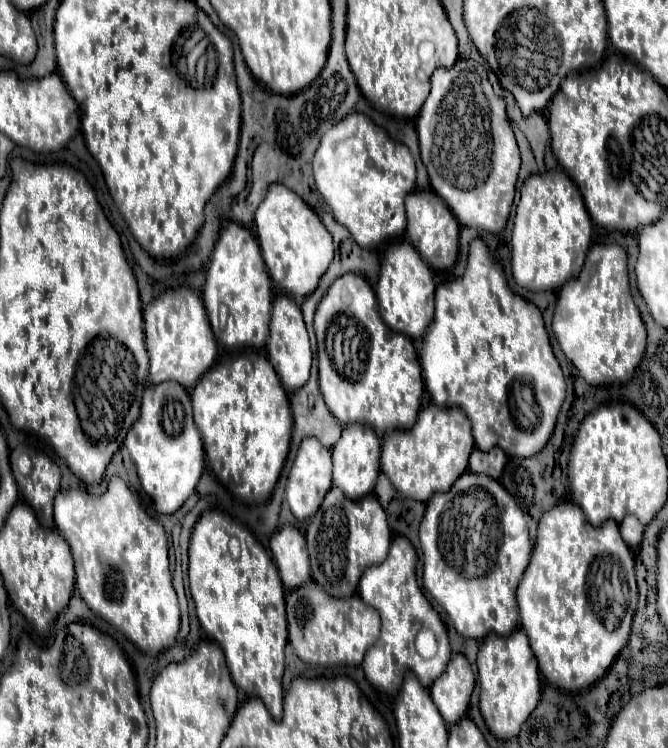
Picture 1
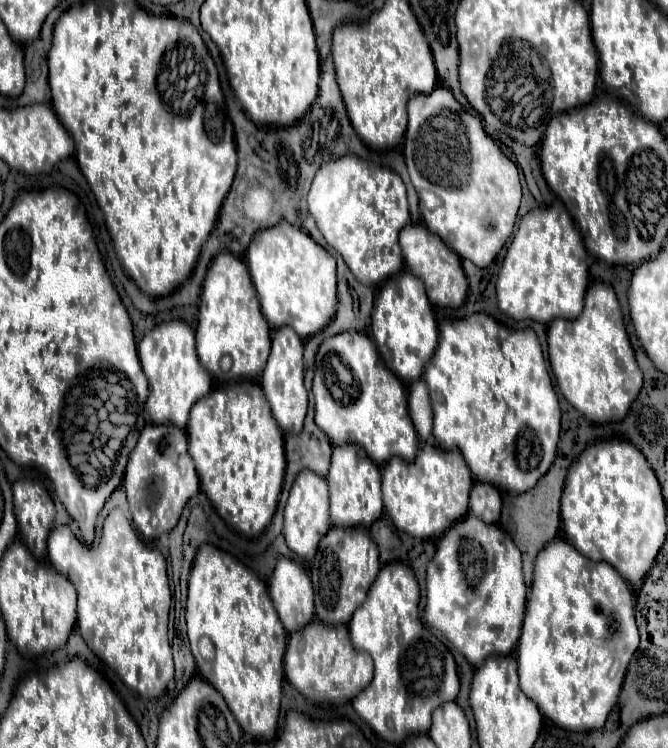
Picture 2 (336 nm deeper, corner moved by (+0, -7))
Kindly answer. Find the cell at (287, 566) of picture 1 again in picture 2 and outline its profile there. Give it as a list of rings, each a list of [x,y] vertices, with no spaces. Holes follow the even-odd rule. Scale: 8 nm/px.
[[[281,558],[269,582],[273,606],[287,632],[301,630],[315,616],[313,586],[307,572],[289,558]]]

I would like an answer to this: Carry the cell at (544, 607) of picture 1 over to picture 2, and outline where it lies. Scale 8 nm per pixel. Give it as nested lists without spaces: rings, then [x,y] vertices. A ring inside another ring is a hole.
[[[559,538],[539,552],[517,646],[519,686],[555,726],[571,732],[585,732],[603,728],[607,722],[607,716],[619,698],[629,660],[639,644],[633,604],[633,592],[611,564],[593,562]],[[611,618],[617,620],[617,630],[613,634],[609,632]]]

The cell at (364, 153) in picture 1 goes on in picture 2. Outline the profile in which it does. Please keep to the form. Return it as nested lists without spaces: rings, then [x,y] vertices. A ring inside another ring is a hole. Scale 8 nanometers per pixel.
[[[347,154],[319,168],[307,200],[309,212],[327,244],[343,256],[361,284],[379,286],[401,272],[403,256],[399,250],[399,230],[409,222],[409,208],[405,186],[397,172]]]

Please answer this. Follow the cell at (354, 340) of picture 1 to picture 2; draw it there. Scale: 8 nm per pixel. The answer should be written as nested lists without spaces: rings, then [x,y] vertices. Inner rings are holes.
[[[347,332],[347,334],[337,334],[337,336],[331,336],[331,338],[325,338],[319,352],[317,352],[317,360],[315,360],[315,376],[313,376],[313,398],[315,398],[315,424],[331,438],[331,444],[333,446],[343,446],[347,442],[355,442],[359,446],[363,446],[365,454],[369,454],[369,458],[375,462],[375,464],[385,464],[391,456],[399,456],[403,458],[405,462],[413,462],[415,460],[415,454],[417,454],[417,432],[413,428],[413,422],[411,422],[411,416],[409,416],[409,406],[407,406],[407,394],[405,394],[405,386],[401,384],[399,378],[395,378],[395,374],[391,374],[385,366],[383,366],[383,360],[379,358],[379,352],[375,350],[375,344],[371,342],[369,336],[361,334],[361,332]]]

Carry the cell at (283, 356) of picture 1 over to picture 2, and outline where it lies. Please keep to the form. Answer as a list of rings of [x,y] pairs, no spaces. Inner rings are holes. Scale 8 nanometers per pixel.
[[[289,326],[273,332],[271,354],[259,380],[265,398],[271,406],[271,414],[283,432],[299,434],[303,430],[303,418],[307,412],[307,390],[303,386],[303,342]]]

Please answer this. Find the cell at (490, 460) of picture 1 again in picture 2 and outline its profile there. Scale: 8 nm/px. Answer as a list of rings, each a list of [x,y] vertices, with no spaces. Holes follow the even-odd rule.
[[[477,482],[471,488],[471,510],[469,514],[481,518],[487,524],[497,524],[501,516],[501,494],[495,486]]]

